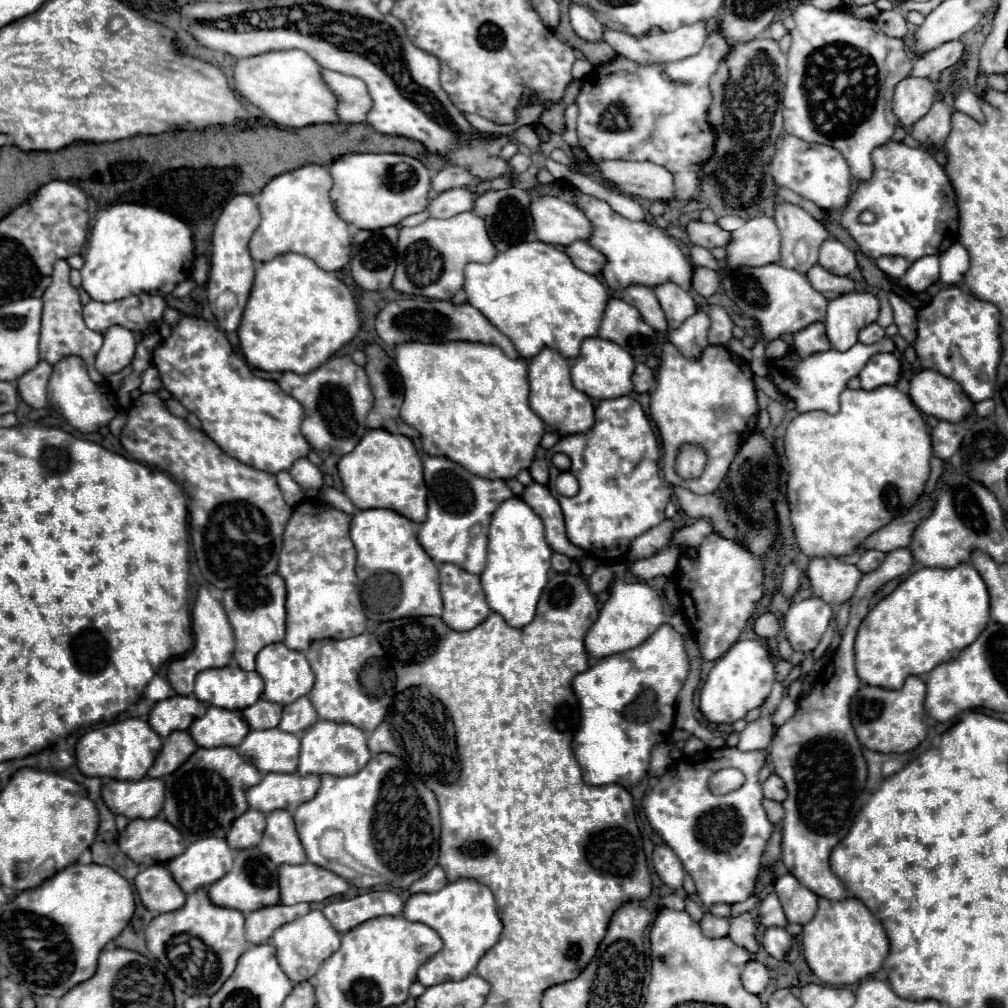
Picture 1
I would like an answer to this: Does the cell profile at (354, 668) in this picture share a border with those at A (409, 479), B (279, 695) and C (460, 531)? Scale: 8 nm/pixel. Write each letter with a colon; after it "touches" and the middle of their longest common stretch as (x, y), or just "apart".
A: apart
B: touches (312, 672)
C: apart

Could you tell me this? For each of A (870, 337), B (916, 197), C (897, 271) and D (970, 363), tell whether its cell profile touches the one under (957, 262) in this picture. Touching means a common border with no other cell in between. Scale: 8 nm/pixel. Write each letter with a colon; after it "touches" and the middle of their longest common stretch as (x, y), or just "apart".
A: apart
B: touches (948, 247)
C: apart
D: touches (952, 285)

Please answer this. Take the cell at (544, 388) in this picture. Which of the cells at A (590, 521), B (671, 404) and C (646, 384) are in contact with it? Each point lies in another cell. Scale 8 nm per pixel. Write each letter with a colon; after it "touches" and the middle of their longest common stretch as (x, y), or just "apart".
A: touches (584, 431)
B: apart
C: apart

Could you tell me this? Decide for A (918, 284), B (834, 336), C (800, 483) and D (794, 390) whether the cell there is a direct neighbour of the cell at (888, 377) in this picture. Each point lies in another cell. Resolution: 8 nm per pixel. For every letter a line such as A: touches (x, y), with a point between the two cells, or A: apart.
A: apart
B: apart
C: touches (877, 386)
D: touches (871, 357)

